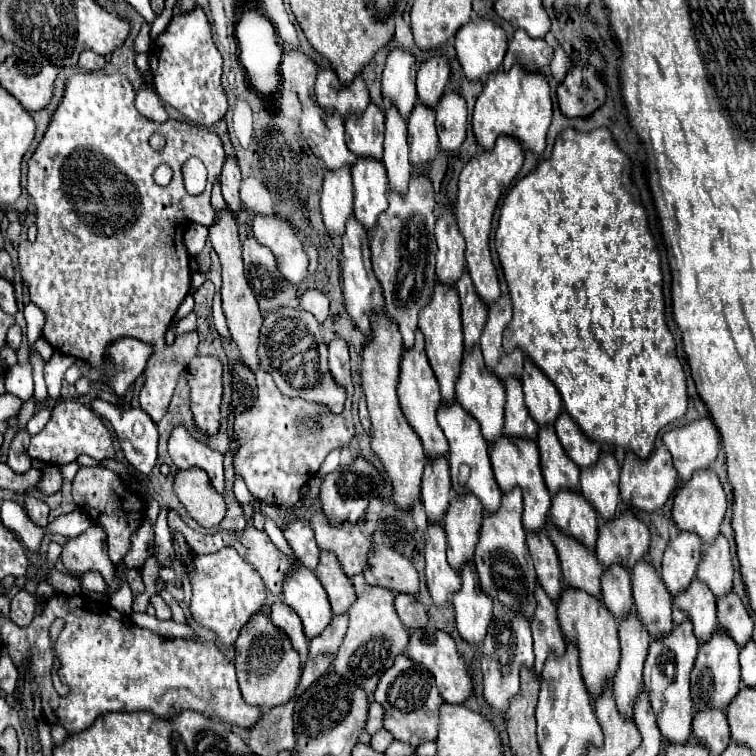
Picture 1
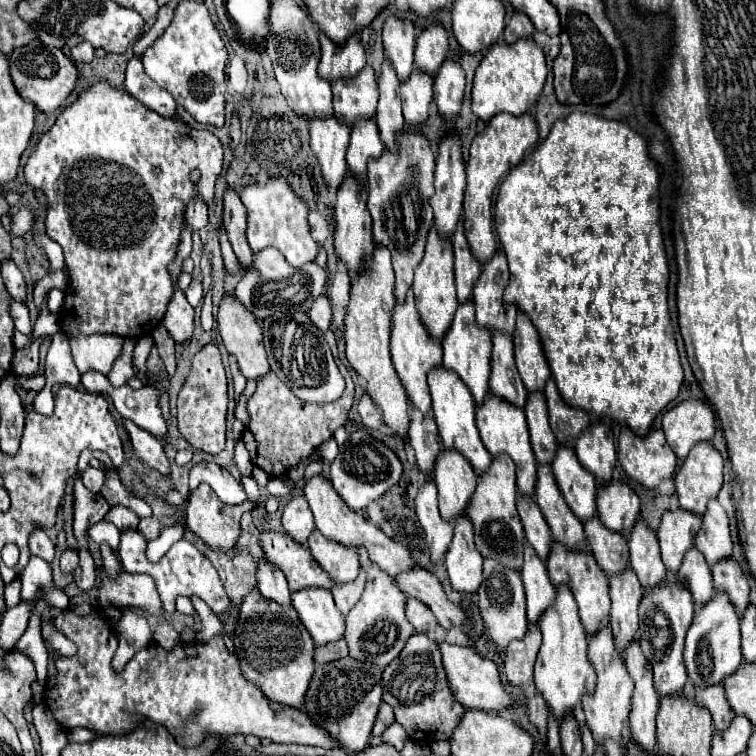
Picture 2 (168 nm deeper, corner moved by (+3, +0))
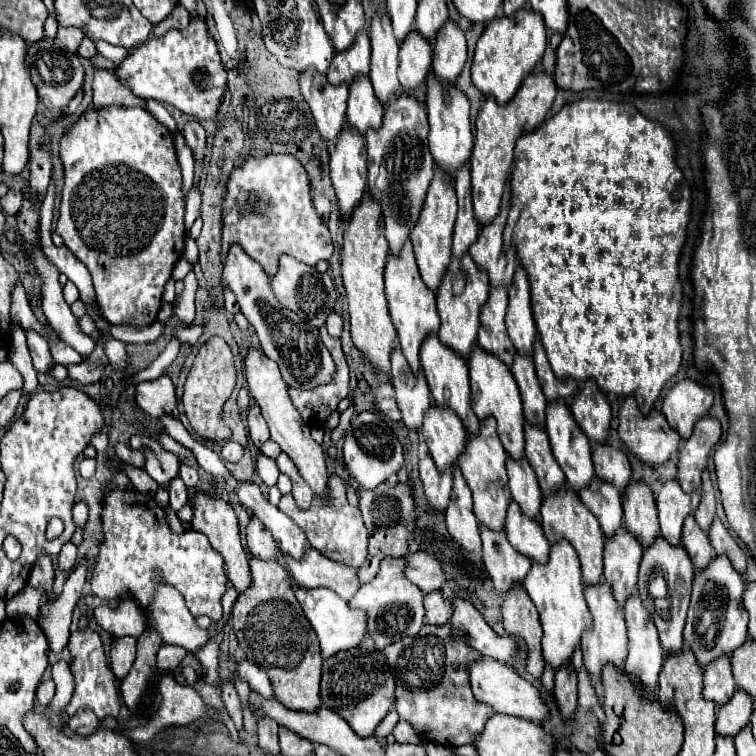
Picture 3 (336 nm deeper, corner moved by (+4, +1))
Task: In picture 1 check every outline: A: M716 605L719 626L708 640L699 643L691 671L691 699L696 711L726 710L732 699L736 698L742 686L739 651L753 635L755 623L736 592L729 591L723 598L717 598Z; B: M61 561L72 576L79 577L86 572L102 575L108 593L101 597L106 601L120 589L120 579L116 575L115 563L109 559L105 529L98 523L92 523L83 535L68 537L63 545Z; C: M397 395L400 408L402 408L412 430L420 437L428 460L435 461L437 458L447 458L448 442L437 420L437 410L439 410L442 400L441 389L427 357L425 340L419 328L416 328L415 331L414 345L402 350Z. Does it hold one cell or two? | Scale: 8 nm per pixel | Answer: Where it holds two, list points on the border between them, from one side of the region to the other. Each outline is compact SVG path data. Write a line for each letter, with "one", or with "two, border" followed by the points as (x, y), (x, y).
A: two, border (719, 626), (731, 636), (740, 647)
B: one
C: one

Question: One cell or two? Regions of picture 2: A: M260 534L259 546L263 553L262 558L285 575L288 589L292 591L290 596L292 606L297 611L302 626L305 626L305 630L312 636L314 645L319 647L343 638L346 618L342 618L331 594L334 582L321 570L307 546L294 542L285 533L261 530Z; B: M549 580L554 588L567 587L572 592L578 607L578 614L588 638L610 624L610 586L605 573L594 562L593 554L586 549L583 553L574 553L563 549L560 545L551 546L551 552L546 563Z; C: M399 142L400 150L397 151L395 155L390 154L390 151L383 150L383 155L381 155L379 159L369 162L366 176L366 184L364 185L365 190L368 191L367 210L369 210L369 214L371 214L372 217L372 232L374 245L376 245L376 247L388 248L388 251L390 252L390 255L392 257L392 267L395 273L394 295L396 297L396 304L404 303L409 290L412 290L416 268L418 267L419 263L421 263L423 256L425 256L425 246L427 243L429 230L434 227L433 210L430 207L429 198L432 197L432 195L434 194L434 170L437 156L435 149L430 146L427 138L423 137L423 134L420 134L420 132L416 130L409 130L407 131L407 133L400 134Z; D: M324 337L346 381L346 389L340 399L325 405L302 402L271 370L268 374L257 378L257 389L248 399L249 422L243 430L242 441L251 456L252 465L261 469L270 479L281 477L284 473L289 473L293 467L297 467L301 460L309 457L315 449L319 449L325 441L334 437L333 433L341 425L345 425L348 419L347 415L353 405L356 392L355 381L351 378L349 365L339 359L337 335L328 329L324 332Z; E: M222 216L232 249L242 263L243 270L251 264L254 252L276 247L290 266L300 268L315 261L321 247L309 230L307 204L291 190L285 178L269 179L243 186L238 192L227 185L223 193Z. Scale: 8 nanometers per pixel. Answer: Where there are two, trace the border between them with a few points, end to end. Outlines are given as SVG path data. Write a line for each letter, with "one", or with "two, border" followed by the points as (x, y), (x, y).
A: two, border (330, 590), (321, 586), (309, 586), (292, 592)
B: one
C: one
D: one
E: two, border (240, 192), (239, 198), (246, 214), (245, 237), (248, 245), (254, 251)

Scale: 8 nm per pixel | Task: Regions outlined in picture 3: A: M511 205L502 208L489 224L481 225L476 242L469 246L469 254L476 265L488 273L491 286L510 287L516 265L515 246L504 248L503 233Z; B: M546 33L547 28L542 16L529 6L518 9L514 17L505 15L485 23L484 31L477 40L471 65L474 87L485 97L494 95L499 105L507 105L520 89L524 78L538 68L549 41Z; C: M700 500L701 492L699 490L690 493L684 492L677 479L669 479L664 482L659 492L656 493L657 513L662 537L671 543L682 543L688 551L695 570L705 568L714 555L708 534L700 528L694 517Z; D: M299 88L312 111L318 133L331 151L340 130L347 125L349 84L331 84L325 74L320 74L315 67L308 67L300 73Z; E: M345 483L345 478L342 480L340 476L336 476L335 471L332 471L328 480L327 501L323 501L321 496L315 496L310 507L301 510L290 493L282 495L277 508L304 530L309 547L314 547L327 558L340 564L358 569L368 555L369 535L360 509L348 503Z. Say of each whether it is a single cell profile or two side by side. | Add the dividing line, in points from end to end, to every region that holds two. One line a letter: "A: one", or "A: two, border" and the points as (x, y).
A: one
B: one
C: two, border (693, 513), (690, 513), (683, 520), (680, 534), (681, 542)
D: one
E: one

